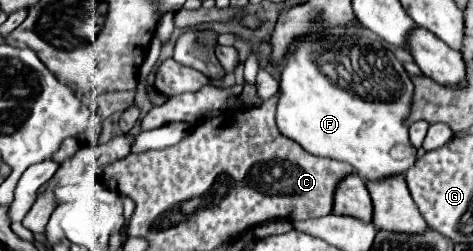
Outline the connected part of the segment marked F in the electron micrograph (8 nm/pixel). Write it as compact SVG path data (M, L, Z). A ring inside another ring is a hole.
M358 34L304 38L282 64L280 90L278 128L306 152L352 164L364 180L404 174L416 162L406 124L414 84L402 62L380 40Z

